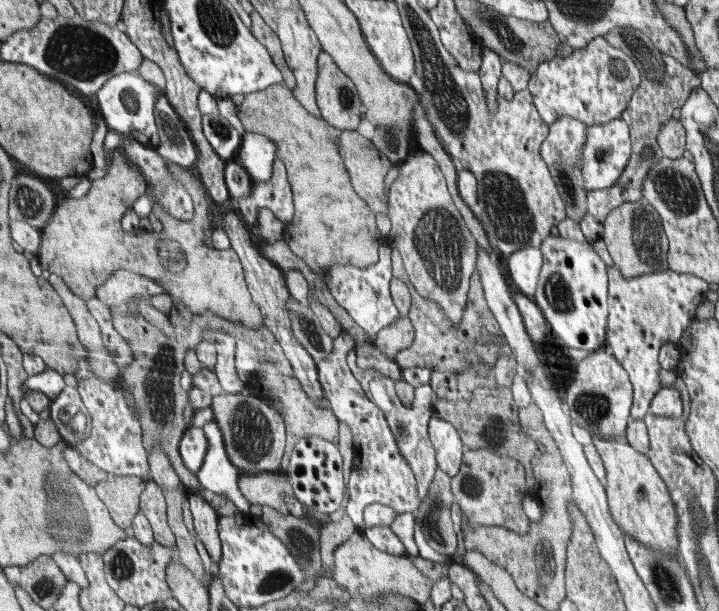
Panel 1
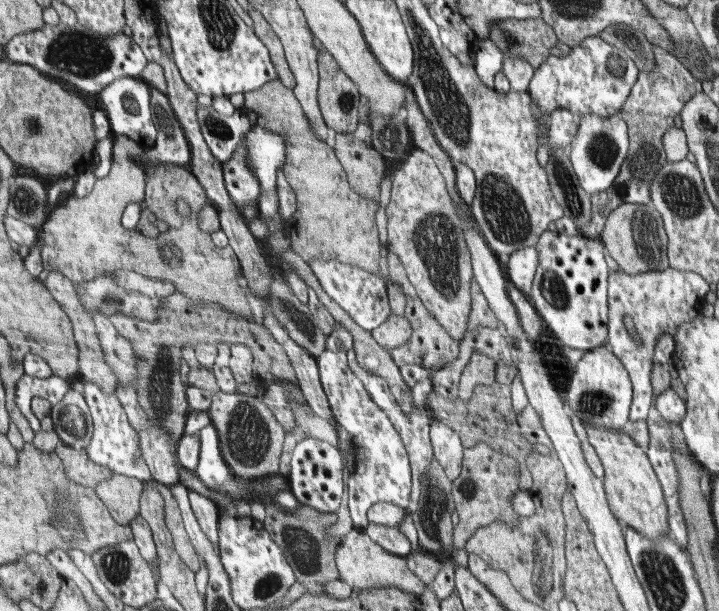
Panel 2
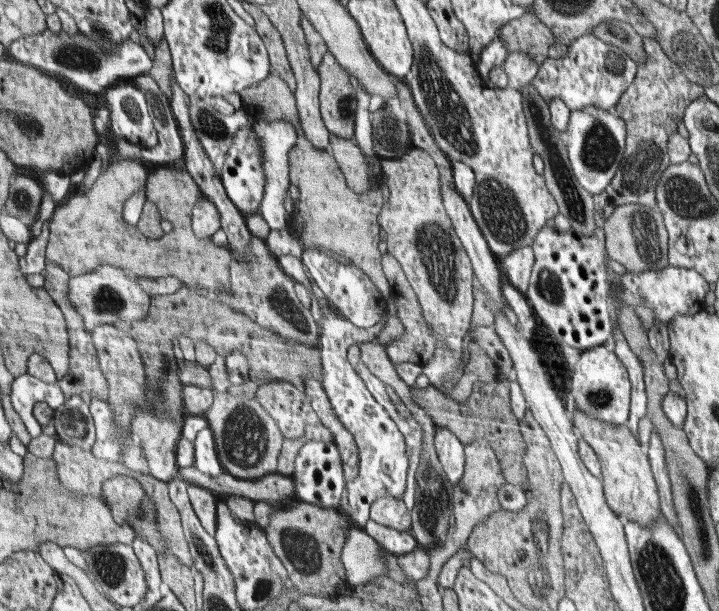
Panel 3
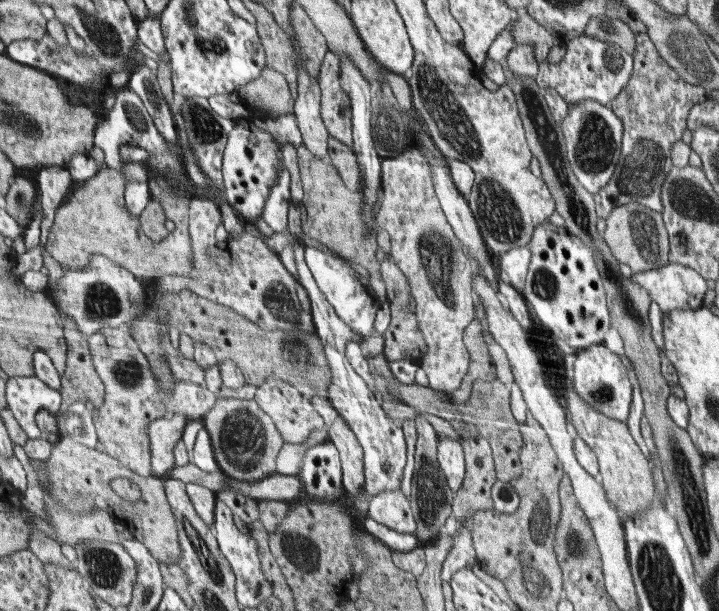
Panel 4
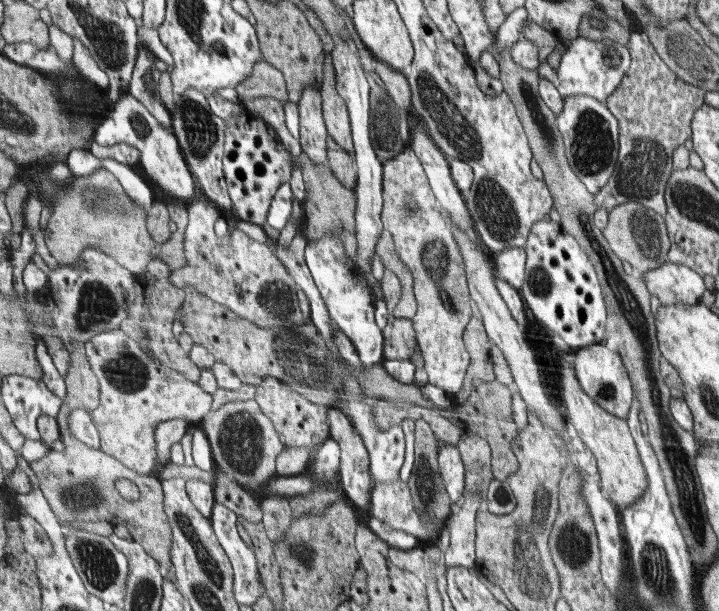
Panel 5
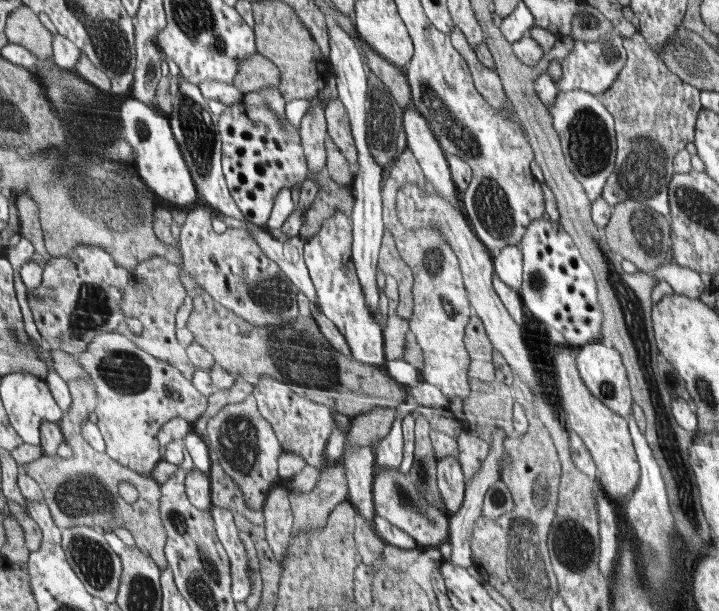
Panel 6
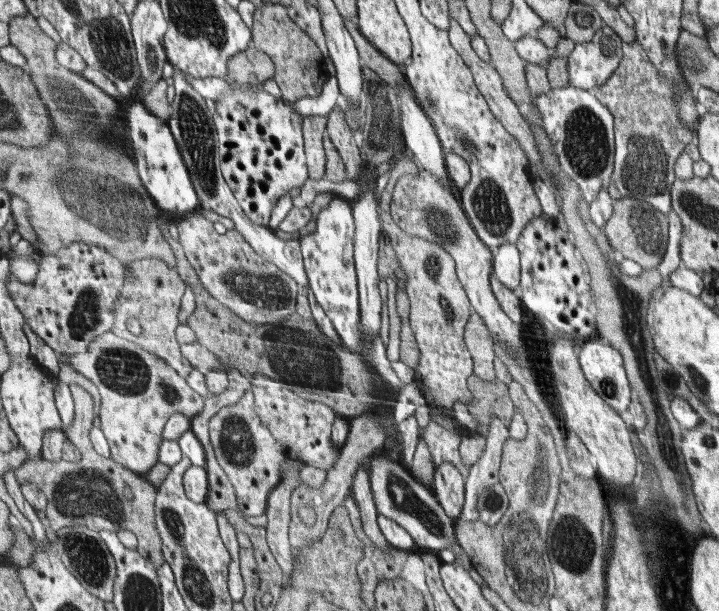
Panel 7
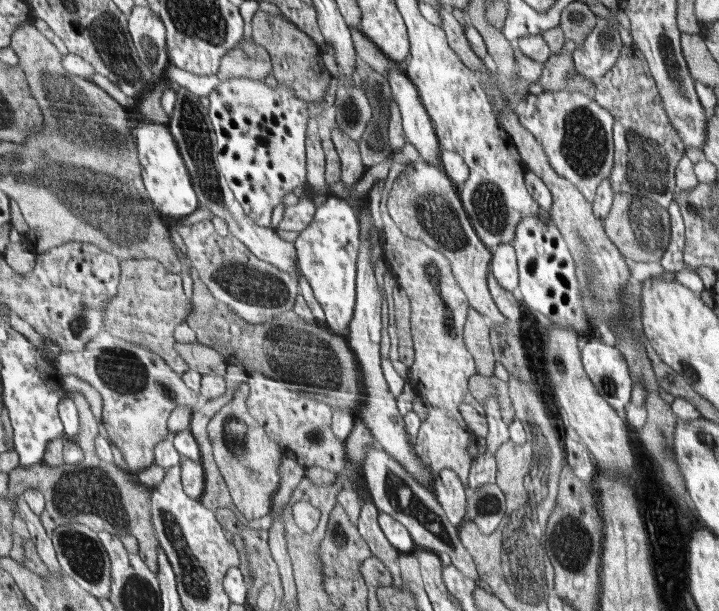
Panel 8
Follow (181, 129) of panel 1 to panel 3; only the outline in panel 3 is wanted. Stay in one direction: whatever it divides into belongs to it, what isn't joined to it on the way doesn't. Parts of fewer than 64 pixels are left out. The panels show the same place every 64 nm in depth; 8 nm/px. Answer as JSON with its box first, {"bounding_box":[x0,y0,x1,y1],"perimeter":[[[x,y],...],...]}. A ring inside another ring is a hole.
{"bounding_box":[132,72,185,164],"perimeter":[[[148,72],[135,76],[132,81],[145,92],[158,137],[156,147],[141,148],[140,161],[172,164],[184,160],[185,143],[181,136],[180,125],[173,115],[170,98],[160,90]]]}

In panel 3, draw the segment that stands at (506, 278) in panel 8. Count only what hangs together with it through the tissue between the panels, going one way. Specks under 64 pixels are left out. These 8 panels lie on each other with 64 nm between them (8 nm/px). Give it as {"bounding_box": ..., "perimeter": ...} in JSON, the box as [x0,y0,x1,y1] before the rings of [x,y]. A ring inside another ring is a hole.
{"bounding_box":[500,246,535,293],"perimeter":[[[531,246],[517,248],[500,258],[501,269],[506,273],[508,282],[523,293],[528,291],[528,282],[534,263],[535,256]]]}

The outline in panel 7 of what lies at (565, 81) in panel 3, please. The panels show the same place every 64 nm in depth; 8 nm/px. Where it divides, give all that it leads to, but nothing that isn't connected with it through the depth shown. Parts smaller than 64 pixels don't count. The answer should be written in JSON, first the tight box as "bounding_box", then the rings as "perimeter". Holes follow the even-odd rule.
{"bounding_box":[567,25,623,92],"perimeter":[[[604,25],[592,40],[582,43],[575,43],[574,50],[567,60],[569,86],[595,92],[598,86],[602,86],[616,72],[623,58],[623,40],[608,26]]]}

